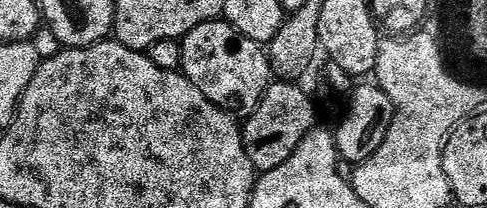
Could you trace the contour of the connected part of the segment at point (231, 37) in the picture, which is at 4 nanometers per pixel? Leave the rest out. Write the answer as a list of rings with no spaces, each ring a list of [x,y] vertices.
[[[226,19],[210,20],[197,26],[183,37],[181,47],[183,47],[183,65],[181,65],[183,75],[189,82],[193,82],[193,86],[197,86],[197,90],[201,90],[201,94],[205,94],[205,98],[209,98],[209,102],[213,102],[225,112],[232,114],[254,112],[261,98],[267,93],[268,84],[272,83],[271,61],[264,45],[241,34],[232,24],[227,23]]]

